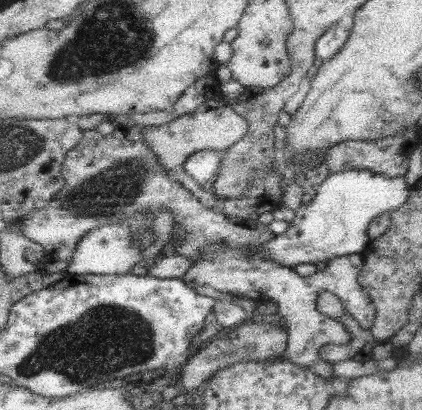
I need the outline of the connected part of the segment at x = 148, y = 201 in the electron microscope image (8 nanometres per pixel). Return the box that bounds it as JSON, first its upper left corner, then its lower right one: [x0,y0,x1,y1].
[21,72,376,380]

